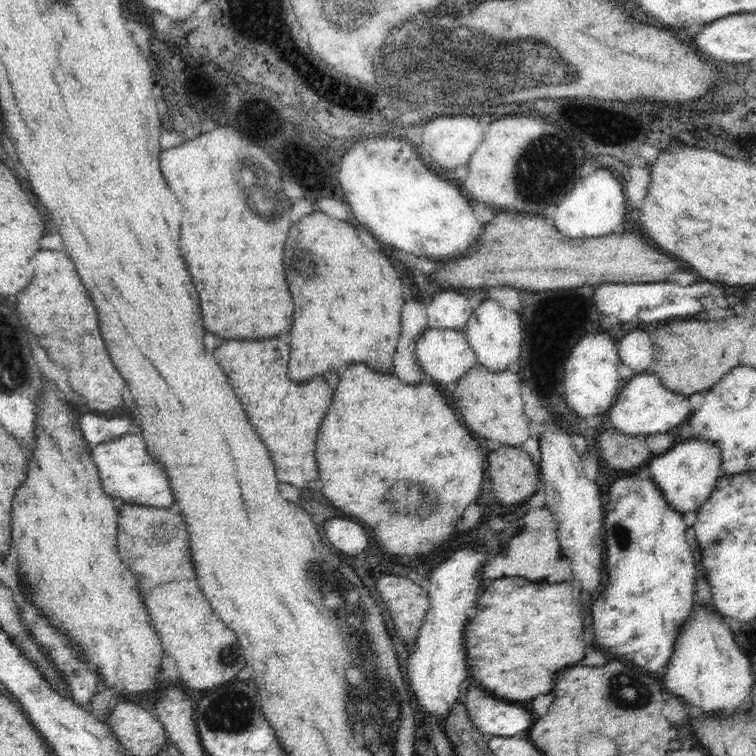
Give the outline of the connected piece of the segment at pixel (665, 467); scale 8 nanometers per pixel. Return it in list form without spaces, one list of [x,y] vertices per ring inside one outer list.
[[[688,438],[674,444],[672,450],[653,456],[647,464],[650,478],[662,491],[665,502],[680,514],[697,512],[708,500],[716,481],[722,476],[720,449],[707,440]]]

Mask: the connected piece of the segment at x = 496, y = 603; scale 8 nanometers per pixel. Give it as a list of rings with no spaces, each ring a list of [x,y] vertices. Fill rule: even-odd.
[[[521,576],[498,578],[491,581],[478,600],[478,614],[464,630],[464,644],[468,654],[470,676],[480,682],[484,690],[510,702],[530,702],[554,688],[554,674],[578,664],[584,658],[586,642],[582,638],[582,614],[572,594],[569,582],[548,584],[532,582]]]

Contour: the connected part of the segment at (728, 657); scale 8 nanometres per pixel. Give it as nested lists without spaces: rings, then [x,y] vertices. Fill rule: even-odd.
[[[695,604],[691,618],[676,640],[671,662],[662,673],[666,680],[666,690],[690,706],[700,708],[701,714],[730,716],[734,712],[748,710],[753,705],[754,671],[750,656],[742,653],[735,641],[732,625],[726,617],[716,613],[713,606]]]

